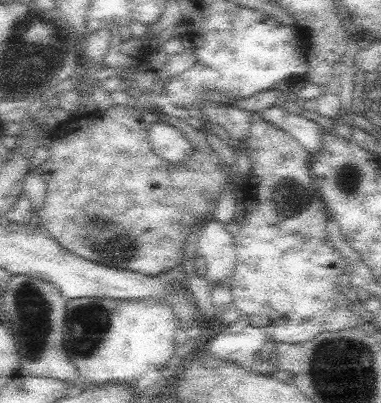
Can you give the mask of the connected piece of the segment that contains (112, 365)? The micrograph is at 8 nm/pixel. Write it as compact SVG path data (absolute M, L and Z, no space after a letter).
M107 298L75 299L66 307L66 328L64 338L65 353L77 368L88 386L105 384L131 384L137 382L151 369L160 369L168 364L174 350L174 338L179 332L174 309L164 300L114 300Z

